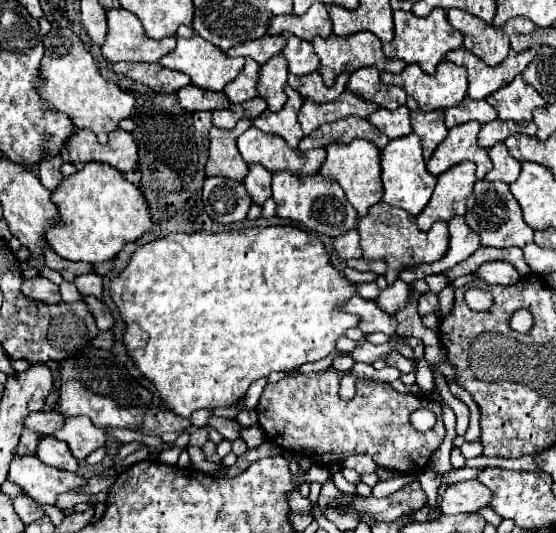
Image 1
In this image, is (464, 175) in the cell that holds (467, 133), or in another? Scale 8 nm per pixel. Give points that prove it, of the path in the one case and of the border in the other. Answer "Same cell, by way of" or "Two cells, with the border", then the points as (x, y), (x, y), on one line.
Two cells, with the border (437, 177), (451, 167), (470, 161), (475, 164), (477, 180)

